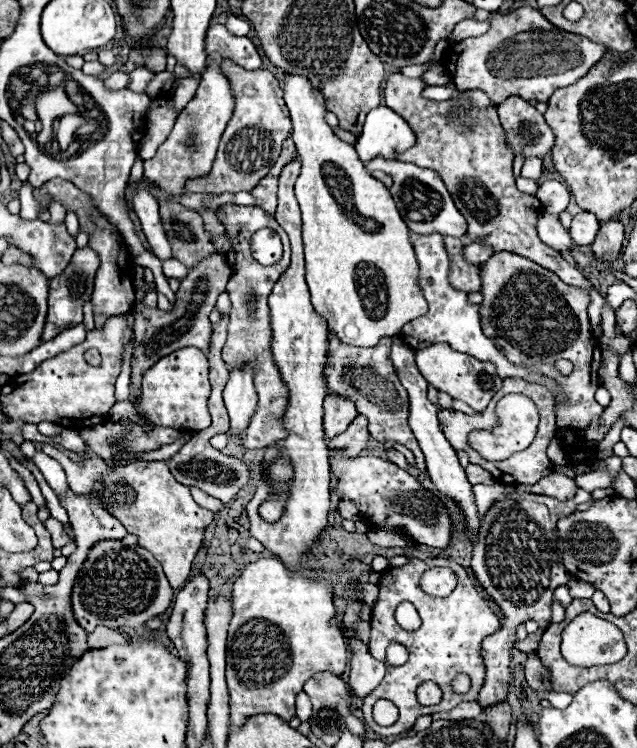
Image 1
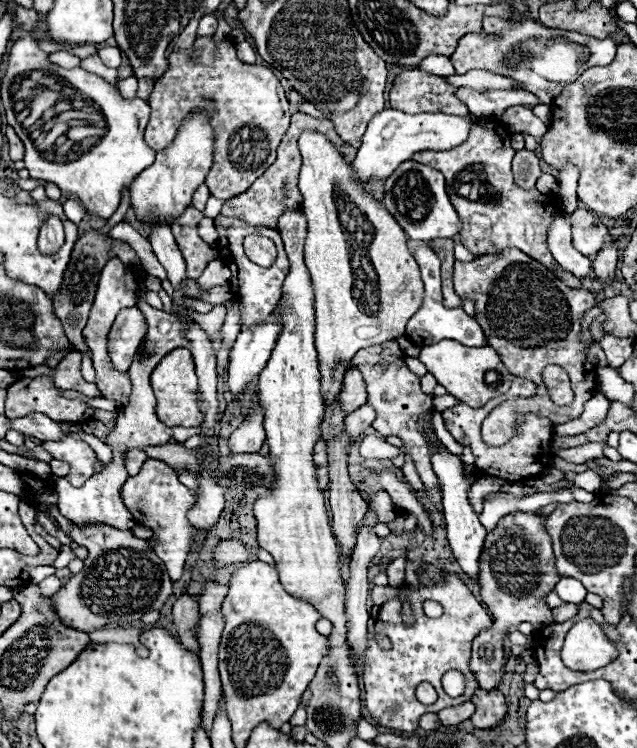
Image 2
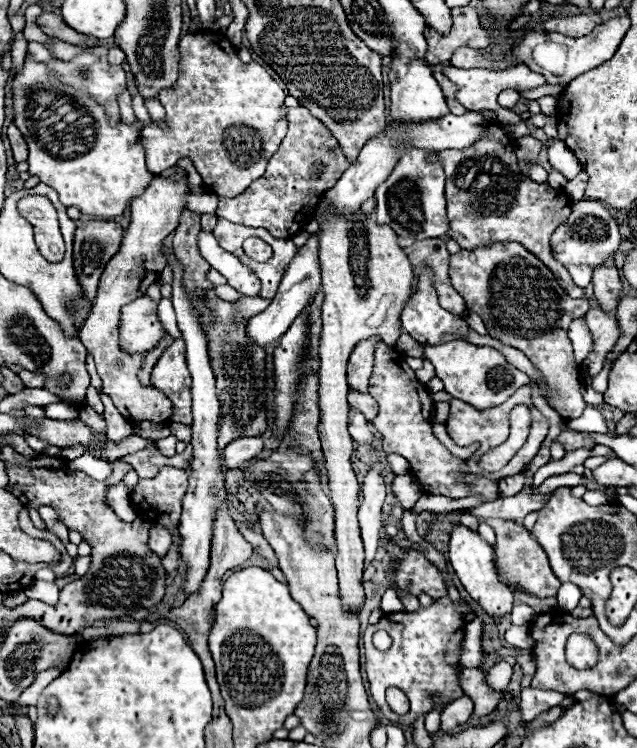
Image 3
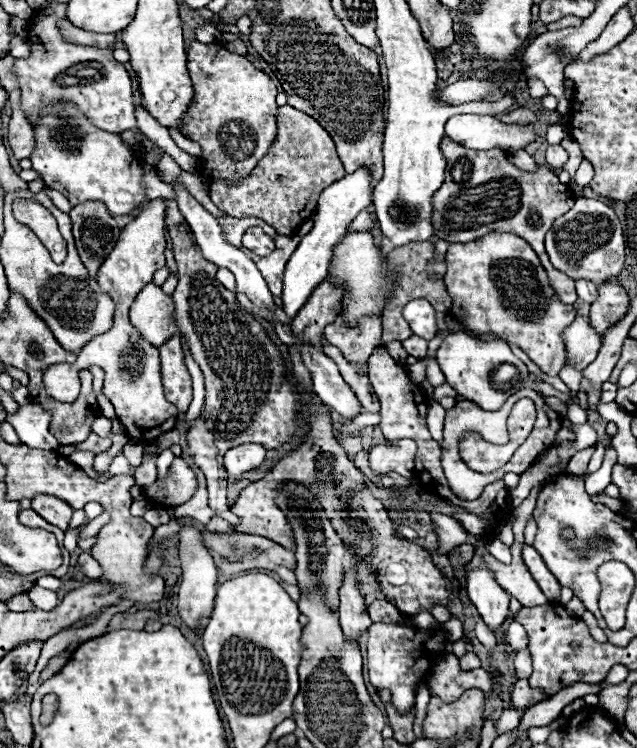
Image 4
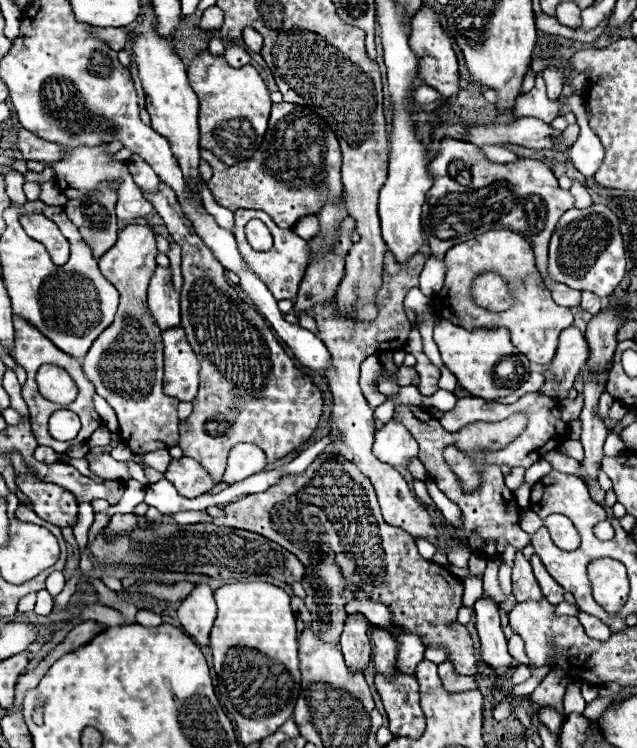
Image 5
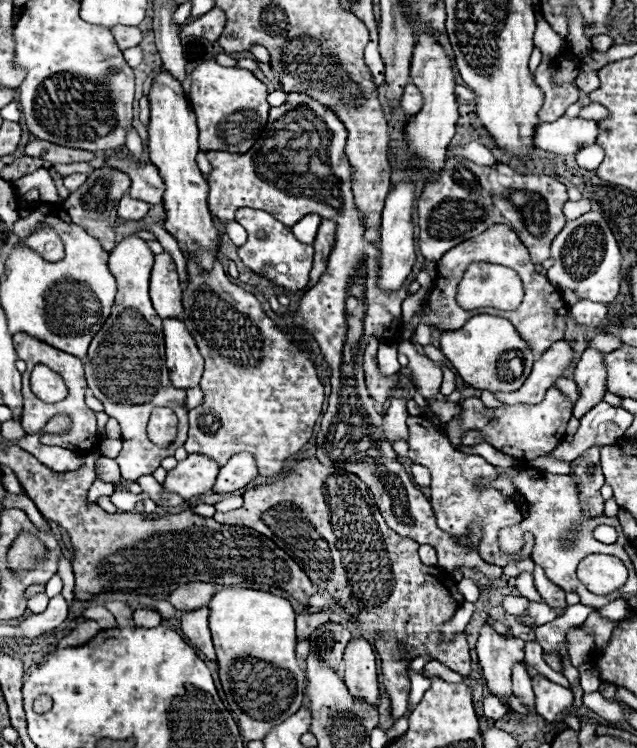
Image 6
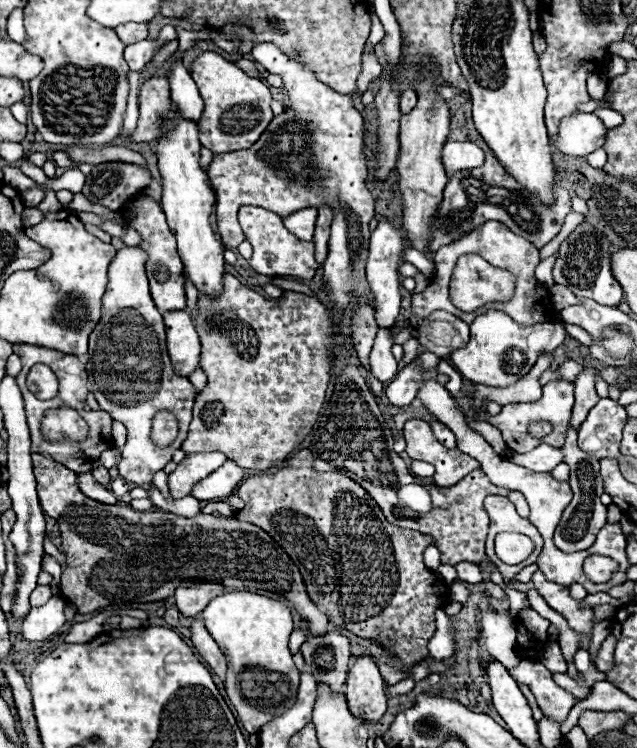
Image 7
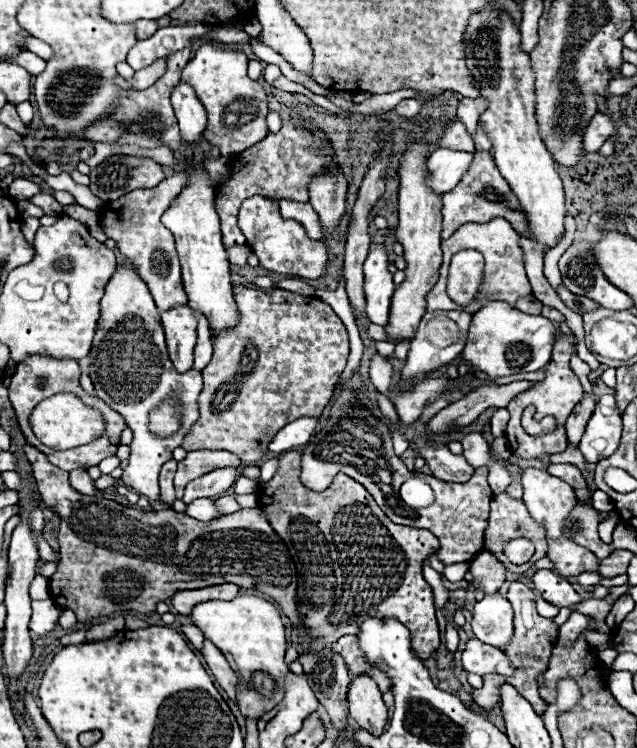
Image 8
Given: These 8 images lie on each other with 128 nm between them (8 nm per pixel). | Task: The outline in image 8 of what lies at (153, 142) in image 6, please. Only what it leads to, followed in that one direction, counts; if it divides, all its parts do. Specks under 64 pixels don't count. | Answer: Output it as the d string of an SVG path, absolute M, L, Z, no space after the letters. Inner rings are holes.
M200 162L186 166L186 170L192 174L192 180L188 188L184 188L184 192L178 196L174 206L164 212L162 224L176 238L176 250L178 250L180 264L182 264L182 282L188 294L188 306L194 312L204 314L208 318L210 330L214 334L220 334L238 324L240 312L234 302L232 282L230 282L230 262L228 262L226 248L222 244L220 220L214 210L216 192L208 184L208 176L200 168Z

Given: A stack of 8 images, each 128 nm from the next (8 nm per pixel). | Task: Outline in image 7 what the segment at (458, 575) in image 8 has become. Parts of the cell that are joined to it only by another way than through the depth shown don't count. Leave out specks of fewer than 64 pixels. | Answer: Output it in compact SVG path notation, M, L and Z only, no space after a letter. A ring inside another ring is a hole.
M440 564L440 568L436 570L436 576L440 576L440 580L444 580L446 584L452 584L458 578L456 568L452 568L450 564Z

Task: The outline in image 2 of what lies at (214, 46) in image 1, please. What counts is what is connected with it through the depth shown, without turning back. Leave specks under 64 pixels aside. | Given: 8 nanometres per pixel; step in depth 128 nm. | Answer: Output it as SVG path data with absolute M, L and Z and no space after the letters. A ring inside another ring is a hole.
M204 14L200 18L200 26L198 26L198 36L212 36L216 32L218 20L214 18L214 14ZM242 41L236 44L238 50L238 58L246 64L254 64L256 60L256 53L252 46L247 41Z

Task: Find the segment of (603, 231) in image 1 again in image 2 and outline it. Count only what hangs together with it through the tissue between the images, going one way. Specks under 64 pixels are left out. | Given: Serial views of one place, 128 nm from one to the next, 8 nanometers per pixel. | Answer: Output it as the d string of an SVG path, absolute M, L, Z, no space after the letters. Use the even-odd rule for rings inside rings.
M606 244L606 246L598 252L598 256L594 258L594 262L592 262L594 274L596 274L596 278L598 278L604 286L610 286L610 284L614 282L616 262L618 262L618 252L616 252L616 246L614 246L614 244Z

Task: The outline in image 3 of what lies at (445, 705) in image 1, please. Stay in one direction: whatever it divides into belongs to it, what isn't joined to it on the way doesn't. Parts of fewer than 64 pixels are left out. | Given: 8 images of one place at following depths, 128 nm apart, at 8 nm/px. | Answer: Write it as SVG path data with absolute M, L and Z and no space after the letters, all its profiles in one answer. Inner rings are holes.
M448 596L436 600L430 608L420 608L418 612L396 612L384 614L378 624L370 624L364 632L364 652L366 657L366 674L370 682L370 692L384 712L384 716L392 722L410 726L420 714L428 714L434 704L430 696L442 694L446 698L460 698L464 696L460 682L458 682L458 656L464 638L464 620L460 612L450 602ZM376 630L386 630L392 636L392 646L386 652L376 650L372 643L372 636ZM389 687L397 687L408 696L410 712L406 716L396 716L390 706L384 702L384 692Z

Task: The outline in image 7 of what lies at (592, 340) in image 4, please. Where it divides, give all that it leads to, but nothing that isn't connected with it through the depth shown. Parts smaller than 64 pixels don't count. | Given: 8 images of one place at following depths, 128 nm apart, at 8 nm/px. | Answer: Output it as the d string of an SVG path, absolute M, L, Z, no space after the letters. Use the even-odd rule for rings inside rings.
M540 356L536 366L528 376L522 376L516 384L510 384L508 388L492 388L492 386L476 386L472 392L472 408L480 408L482 402L498 402L500 406L512 404L512 402L532 402L542 396L542 386L540 386L540 374L550 368L552 356Z

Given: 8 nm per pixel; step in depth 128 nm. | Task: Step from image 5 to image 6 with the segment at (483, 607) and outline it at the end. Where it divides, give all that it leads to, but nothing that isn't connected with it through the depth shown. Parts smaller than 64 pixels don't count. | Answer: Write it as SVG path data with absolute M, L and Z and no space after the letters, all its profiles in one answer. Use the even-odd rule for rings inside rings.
M484 624L476 644L476 652L490 692L504 706L508 706L508 698L514 696L510 682L512 664L524 660L524 640L520 638L506 640L490 624Z

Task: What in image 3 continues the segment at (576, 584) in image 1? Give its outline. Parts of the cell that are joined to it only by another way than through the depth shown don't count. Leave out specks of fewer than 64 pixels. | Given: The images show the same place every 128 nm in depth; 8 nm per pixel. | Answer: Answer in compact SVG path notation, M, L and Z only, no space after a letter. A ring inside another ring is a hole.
M564 582L564 584L560 586L556 598L558 598L558 606L560 606L562 610L570 612L570 610L574 610L574 608L578 606L578 600L582 598L582 592L580 592L578 586L574 586L574 584L570 584L570 582Z

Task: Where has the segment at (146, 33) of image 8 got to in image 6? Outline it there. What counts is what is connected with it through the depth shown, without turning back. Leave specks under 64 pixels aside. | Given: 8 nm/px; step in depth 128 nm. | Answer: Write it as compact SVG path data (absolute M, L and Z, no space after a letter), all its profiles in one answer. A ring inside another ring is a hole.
M114 26L112 34L122 50L138 46L142 42L142 32L138 26Z

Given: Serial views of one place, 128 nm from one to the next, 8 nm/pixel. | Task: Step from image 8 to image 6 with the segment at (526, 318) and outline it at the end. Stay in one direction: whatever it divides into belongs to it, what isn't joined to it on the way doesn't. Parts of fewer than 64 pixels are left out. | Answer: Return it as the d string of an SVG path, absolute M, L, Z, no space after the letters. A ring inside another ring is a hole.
M488 314L474 316L460 330L442 332L442 336L440 336L440 350L450 360L450 364L456 368L458 376L464 382L468 382L472 388L490 390L490 392L512 392L512 390L518 390L522 386L522 382L526 380L526 376L528 376L530 368L532 368L532 362L534 362L534 352L528 348L528 344L524 344L522 336L516 332L516 328L510 324L510 320L500 318L500 316L488 316ZM508 350L522 352L522 364L524 364L522 376L514 378L510 382L502 380L500 374L498 374L498 360Z

